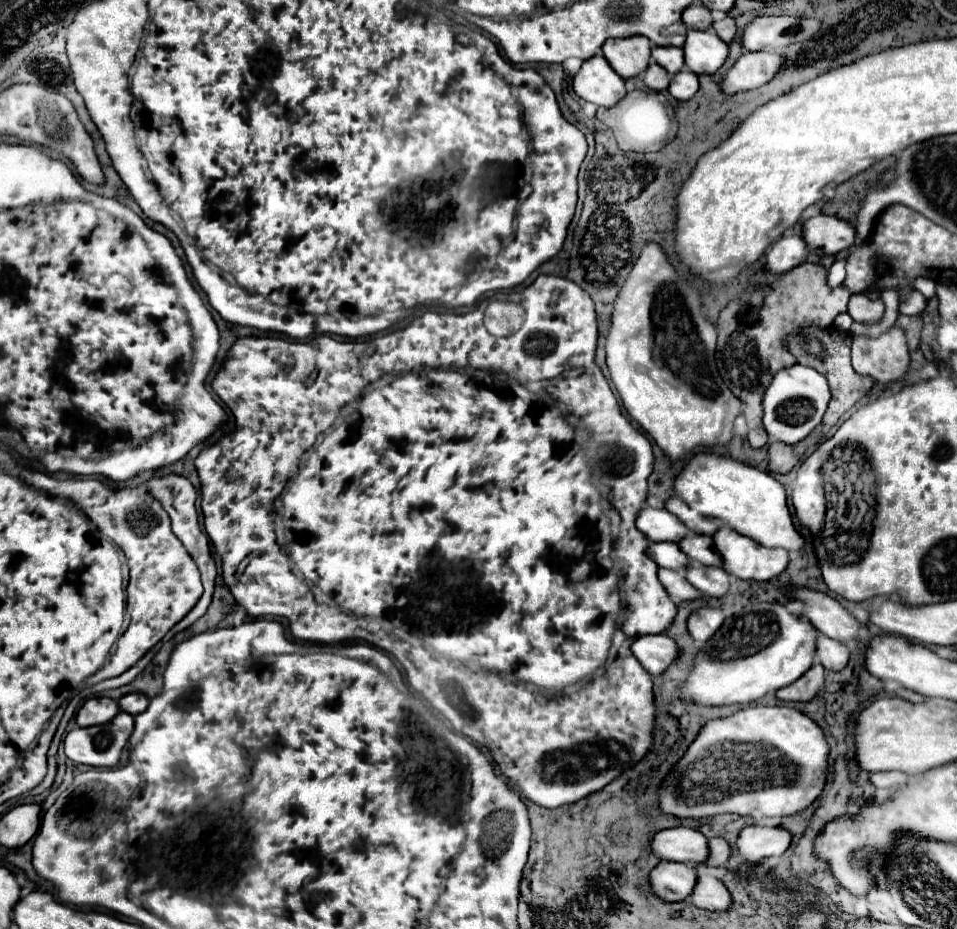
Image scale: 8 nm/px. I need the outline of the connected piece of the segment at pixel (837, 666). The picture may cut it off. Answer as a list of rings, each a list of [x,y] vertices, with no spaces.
[[[819,635],[815,657],[827,671],[841,671],[849,661],[849,649],[841,641]]]

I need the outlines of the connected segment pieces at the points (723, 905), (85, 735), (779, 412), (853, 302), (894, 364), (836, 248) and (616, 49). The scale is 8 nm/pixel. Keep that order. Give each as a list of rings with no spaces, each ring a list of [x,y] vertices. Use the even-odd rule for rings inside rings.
[[[697,871],[697,883],[691,901],[693,905],[709,911],[725,911],[731,907],[731,895],[727,895],[723,883],[713,875],[707,875],[707,871]]]
[[[119,711],[111,723],[97,727],[77,727],[65,737],[65,755],[73,763],[91,767],[115,767],[133,731],[133,717]]]
[[[795,363],[789,369],[781,369],[773,377],[761,403],[763,403],[763,411],[765,411],[763,427],[765,427],[767,435],[775,441],[795,445],[795,443],[803,441],[821,423],[825,409],[829,405],[829,385],[827,385],[827,379],[821,373],[817,373],[815,369]]]
[[[859,293],[859,295],[851,295],[849,299],[849,315],[853,321],[859,321],[859,323],[879,323],[881,317],[883,317],[883,301],[877,299],[877,301],[871,301],[867,295]]]
[[[891,327],[887,333],[879,337],[853,337],[851,361],[859,375],[871,377],[875,383],[901,381],[909,369],[909,349],[907,349],[905,331],[899,327]]]
[[[819,213],[803,223],[803,237],[809,245],[811,255],[825,257],[837,255],[839,251],[851,247],[857,239],[857,229],[845,219]]]
[[[623,37],[623,39],[607,39],[603,45],[603,55],[617,75],[623,79],[637,77],[649,65],[651,41],[647,37]]]

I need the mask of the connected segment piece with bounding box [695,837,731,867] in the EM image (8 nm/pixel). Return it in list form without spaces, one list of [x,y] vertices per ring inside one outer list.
[[[721,837],[717,839],[709,839],[709,857],[705,863],[699,863],[695,867],[715,867],[715,865],[725,865],[731,857],[731,849],[727,845],[727,841],[723,841]]]

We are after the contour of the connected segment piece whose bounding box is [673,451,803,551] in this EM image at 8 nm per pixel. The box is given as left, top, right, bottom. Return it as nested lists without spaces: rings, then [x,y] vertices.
[[[709,451],[695,453],[673,479],[675,495],[701,515],[711,515],[727,523],[733,531],[747,535],[765,547],[783,547],[787,551],[803,549],[803,537],[791,523],[791,513],[785,499],[785,489],[771,475]]]

